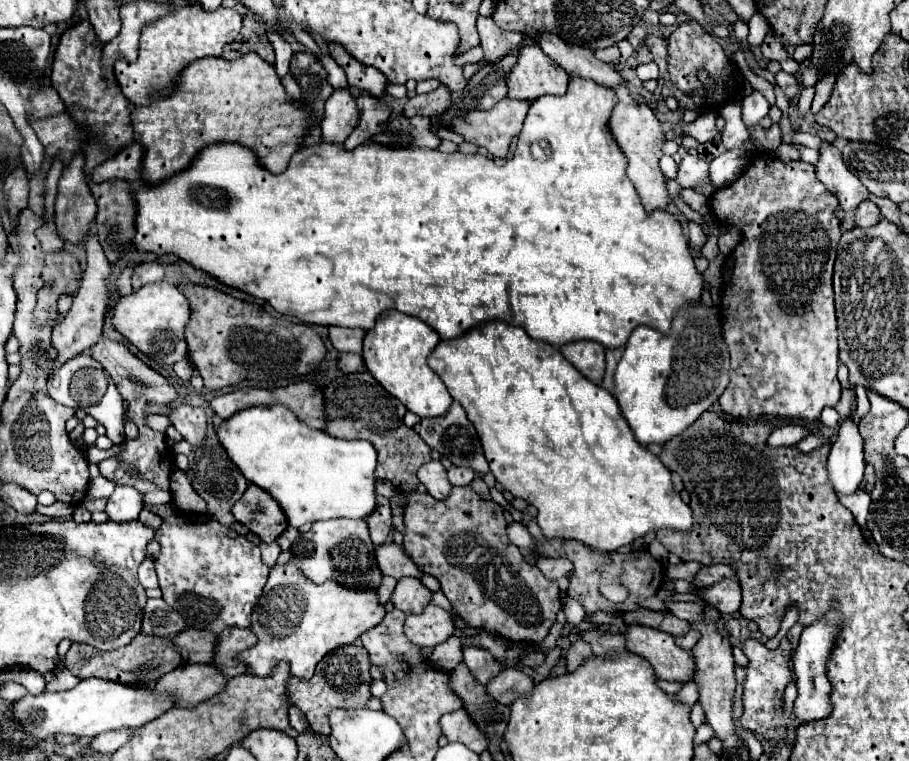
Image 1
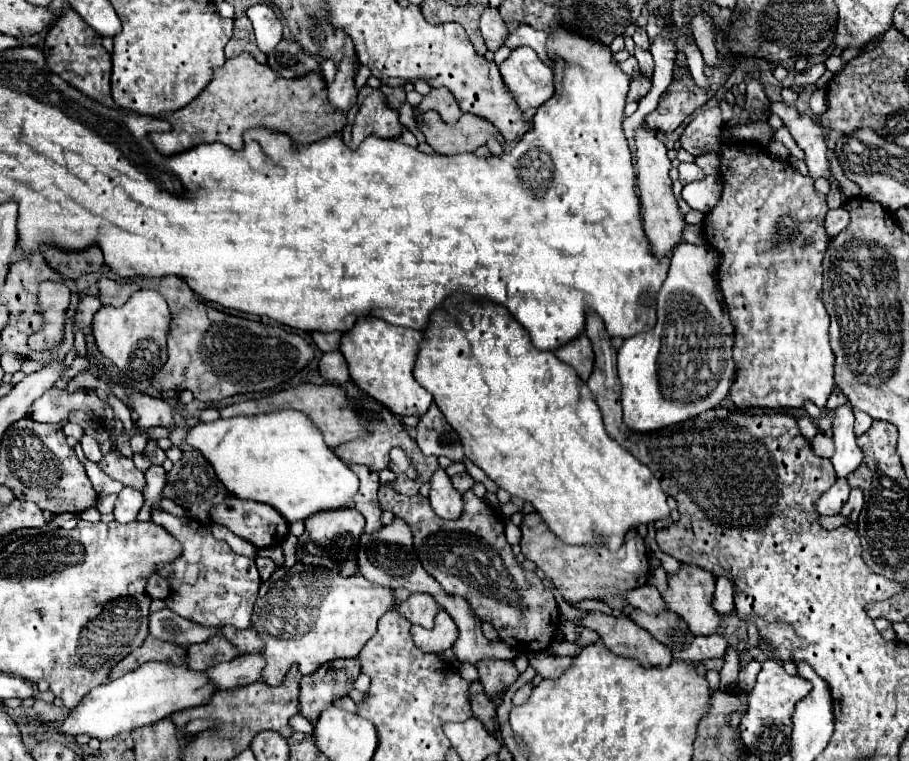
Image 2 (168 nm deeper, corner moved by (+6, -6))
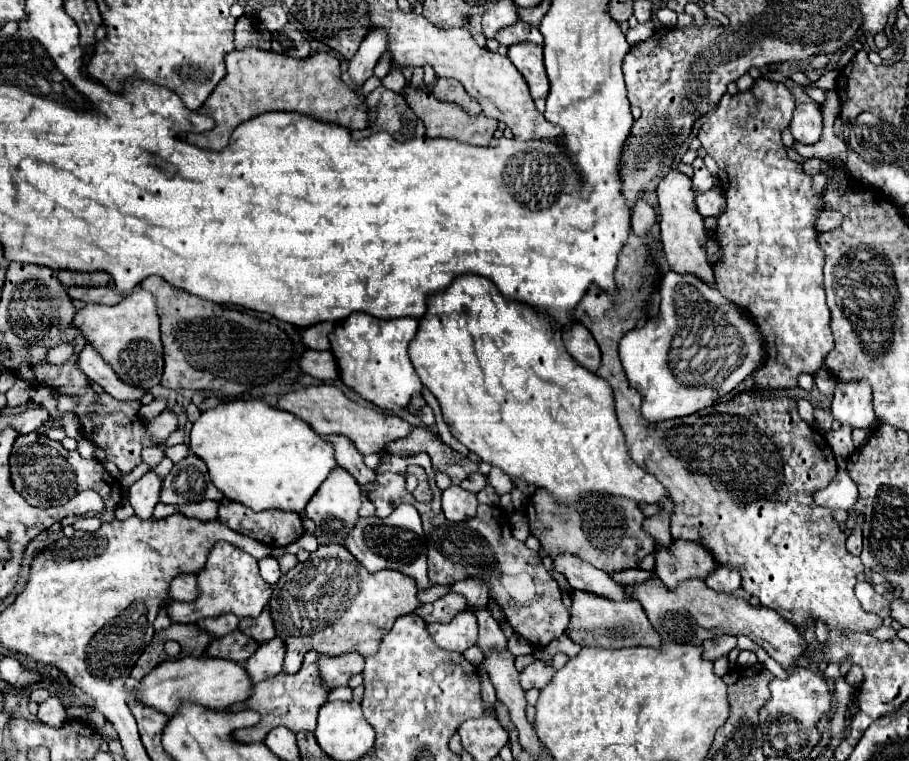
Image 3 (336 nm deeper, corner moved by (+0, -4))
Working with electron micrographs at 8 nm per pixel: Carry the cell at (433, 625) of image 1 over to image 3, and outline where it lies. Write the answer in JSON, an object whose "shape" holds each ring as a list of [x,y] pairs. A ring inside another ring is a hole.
{"shape":[[[471,610],[461,612],[449,624],[429,624],[427,628],[435,644],[451,652],[465,652],[467,648],[477,644],[477,624]]]}

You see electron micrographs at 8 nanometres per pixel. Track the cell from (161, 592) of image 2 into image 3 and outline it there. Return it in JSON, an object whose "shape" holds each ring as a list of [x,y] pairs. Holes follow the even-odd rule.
{"shape":[[[183,574],[177,576],[171,582],[171,598],[173,600],[181,600],[181,602],[193,602],[199,596],[199,586],[197,586],[197,578],[191,574]]]}

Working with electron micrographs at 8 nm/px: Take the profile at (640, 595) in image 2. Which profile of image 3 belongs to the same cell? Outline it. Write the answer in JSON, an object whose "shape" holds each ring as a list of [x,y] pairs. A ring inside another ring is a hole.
{"shape":[[[561,552],[559,556],[555,556],[553,568],[567,578],[571,588],[587,590],[587,592],[593,592],[593,594],[609,598],[609,600],[627,600],[629,598],[625,594],[623,586],[613,582],[607,572],[591,566],[589,562],[577,558],[569,552]]]}

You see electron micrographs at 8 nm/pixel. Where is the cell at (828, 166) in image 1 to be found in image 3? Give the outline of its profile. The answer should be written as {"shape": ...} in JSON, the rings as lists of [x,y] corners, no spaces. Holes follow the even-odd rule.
{"shape":[[[815,102],[797,104],[789,126],[793,138],[801,144],[815,144],[821,138],[821,128],[823,128],[821,108]]]}

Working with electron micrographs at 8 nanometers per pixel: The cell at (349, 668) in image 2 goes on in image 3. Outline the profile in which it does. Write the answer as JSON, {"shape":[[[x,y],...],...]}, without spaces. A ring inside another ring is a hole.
{"shape":[[[357,652],[343,654],[343,656],[321,656],[319,658],[319,670],[329,688],[347,686],[349,678],[363,672],[365,658]]]}

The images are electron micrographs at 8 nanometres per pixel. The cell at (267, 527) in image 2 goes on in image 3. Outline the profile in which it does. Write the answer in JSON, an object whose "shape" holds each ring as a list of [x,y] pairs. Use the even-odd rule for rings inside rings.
{"shape":[[[223,500],[219,504],[219,520],[231,530],[251,536],[269,548],[289,546],[303,536],[301,516],[283,510],[253,512],[239,502]]]}

